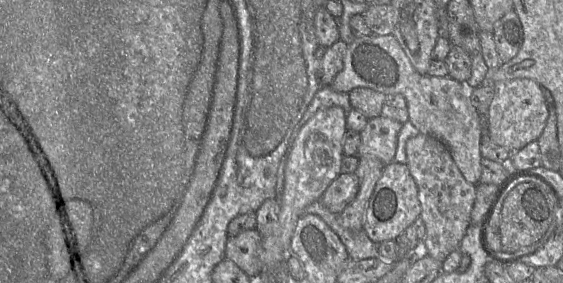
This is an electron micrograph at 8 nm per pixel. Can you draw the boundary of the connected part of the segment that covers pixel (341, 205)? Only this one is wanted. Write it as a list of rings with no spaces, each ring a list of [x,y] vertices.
[[[341,173],[326,189],[322,204],[333,214],[340,215],[355,199],[359,190],[356,173]]]

